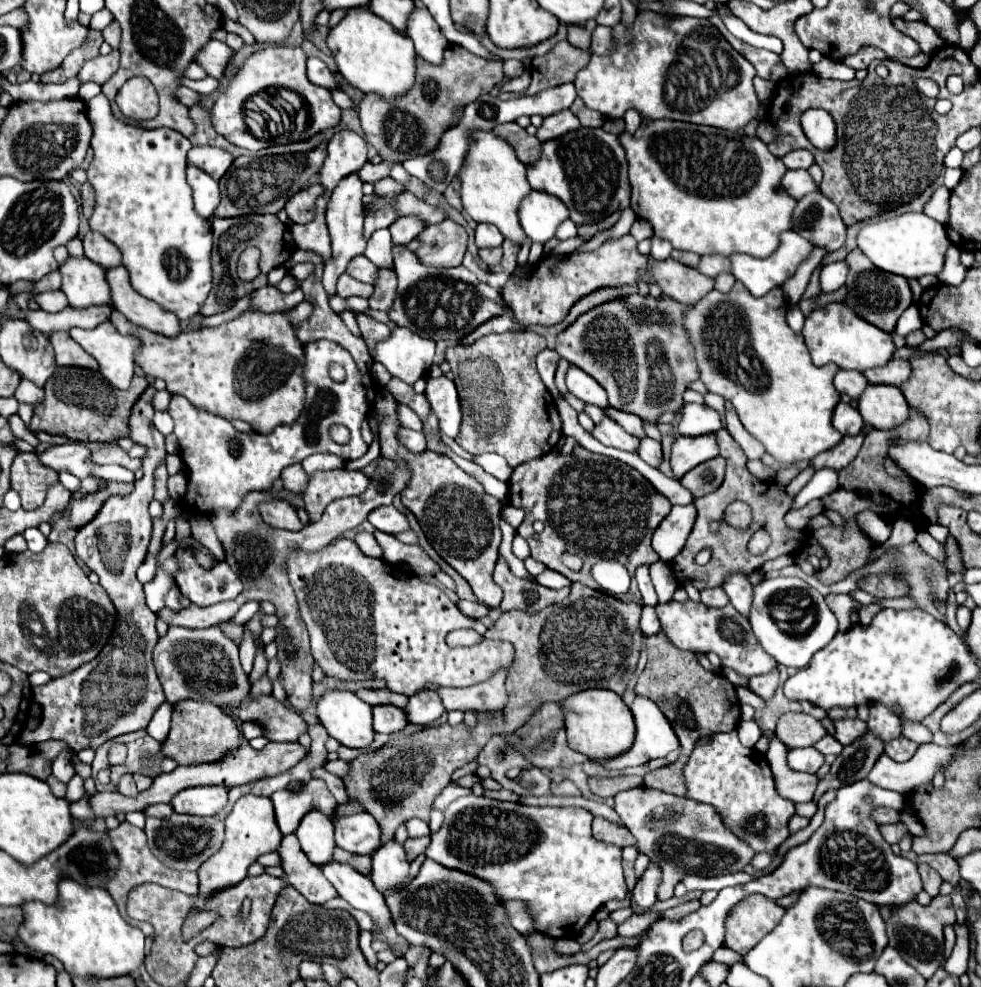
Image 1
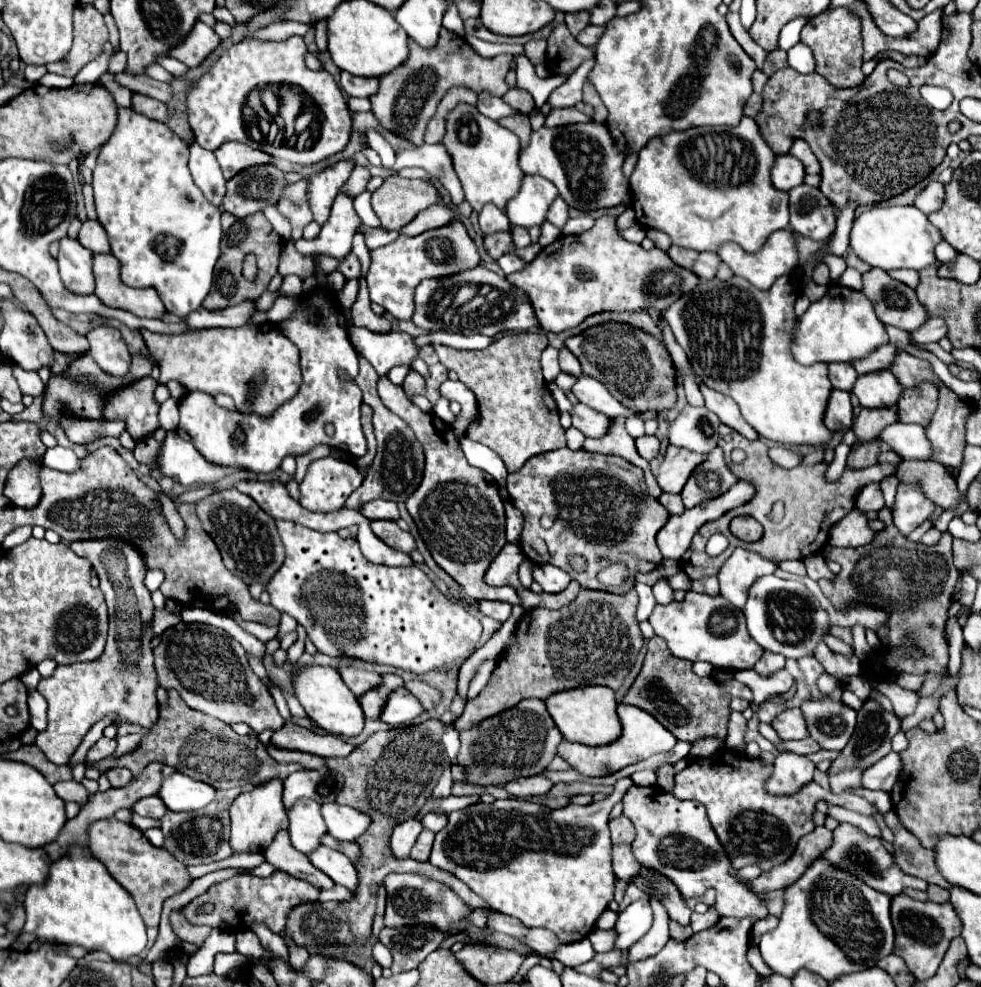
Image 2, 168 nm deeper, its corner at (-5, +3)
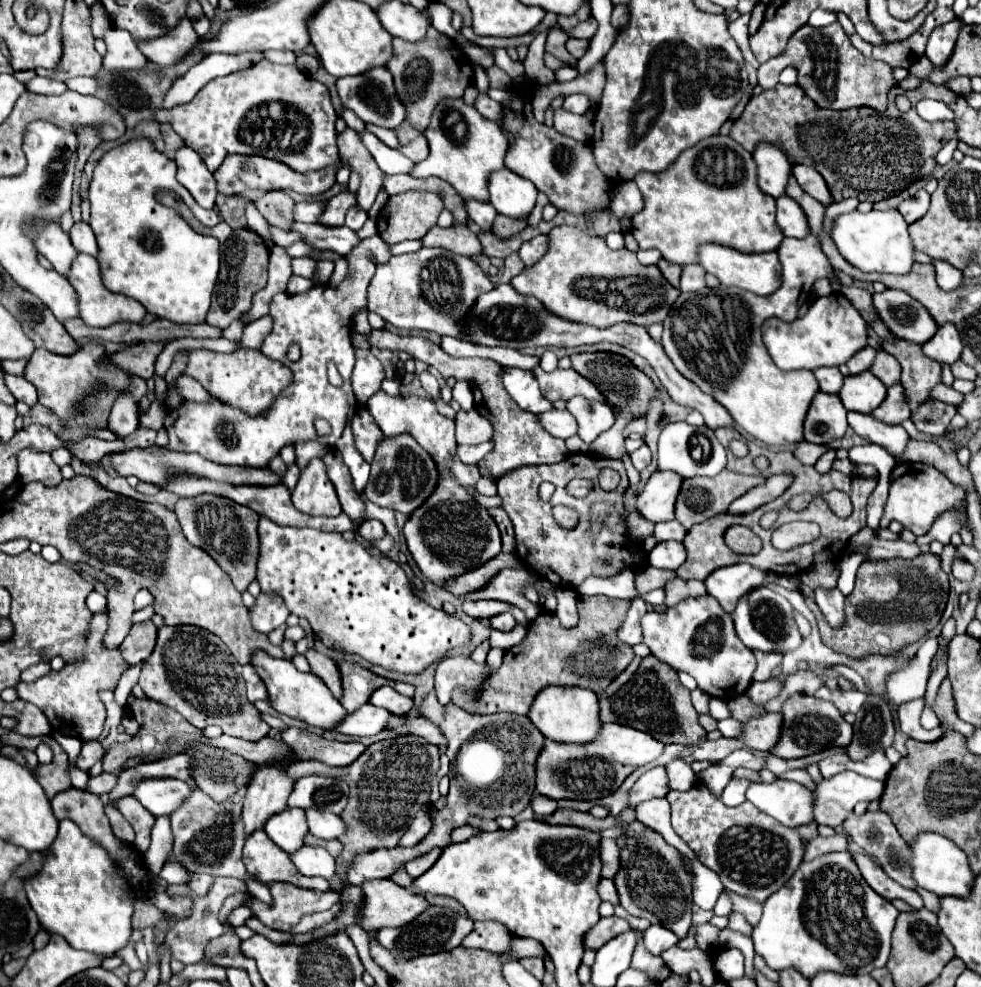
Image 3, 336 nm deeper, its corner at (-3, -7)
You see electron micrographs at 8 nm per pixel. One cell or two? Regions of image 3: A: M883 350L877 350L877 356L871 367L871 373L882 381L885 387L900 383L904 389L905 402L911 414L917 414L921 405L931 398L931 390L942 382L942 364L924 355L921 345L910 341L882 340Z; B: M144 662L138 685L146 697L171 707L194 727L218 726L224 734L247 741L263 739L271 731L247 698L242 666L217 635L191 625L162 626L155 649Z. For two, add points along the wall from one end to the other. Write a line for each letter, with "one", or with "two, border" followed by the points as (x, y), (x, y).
A: two, border (883, 350), (888, 352), (899, 364), (901, 370), (900, 381)
B: one

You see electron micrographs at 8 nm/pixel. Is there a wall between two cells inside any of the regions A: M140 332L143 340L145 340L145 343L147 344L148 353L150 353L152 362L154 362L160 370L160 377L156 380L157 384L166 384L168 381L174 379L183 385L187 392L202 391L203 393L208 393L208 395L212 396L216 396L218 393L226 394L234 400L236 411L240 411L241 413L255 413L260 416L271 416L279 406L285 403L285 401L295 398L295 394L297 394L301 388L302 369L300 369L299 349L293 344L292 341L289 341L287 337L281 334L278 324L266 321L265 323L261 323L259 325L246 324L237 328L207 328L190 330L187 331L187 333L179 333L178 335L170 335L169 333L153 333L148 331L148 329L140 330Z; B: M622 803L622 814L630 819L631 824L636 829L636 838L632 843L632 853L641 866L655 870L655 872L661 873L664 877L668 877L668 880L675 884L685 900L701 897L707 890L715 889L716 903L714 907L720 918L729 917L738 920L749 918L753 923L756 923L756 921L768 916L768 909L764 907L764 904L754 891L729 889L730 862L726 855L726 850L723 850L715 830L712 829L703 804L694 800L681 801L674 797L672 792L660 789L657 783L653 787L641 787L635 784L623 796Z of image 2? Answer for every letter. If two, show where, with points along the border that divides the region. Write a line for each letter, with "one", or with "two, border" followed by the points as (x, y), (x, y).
A: one
B: one

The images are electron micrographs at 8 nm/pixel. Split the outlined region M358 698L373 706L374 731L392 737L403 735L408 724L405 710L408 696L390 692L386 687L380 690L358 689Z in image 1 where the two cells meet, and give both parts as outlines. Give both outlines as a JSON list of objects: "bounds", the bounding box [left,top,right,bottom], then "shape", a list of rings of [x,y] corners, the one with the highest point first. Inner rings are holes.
[{"bounds":[357,687,409,710],"shape":[[[386,687],[380,690],[358,689],[357,696],[373,707],[388,704],[397,705],[397,708],[401,708],[402,710],[406,710],[409,701],[408,696],[390,692],[390,689]]]},{"bounds":[373,705,408,737],"shape":[[[379,705],[373,707],[374,731],[380,734],[387,734],[392,737],[403,735],[408,724],[405,710],[397,708],[397,705]]]}]

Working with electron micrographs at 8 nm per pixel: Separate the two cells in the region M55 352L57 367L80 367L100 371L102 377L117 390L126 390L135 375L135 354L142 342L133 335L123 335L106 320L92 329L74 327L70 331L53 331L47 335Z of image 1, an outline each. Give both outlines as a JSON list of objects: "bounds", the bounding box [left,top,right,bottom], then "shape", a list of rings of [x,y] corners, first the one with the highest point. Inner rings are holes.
[{"bounds":[69,320,142,390],"shape":[[[106,320],[102,324],[92,329],[74,327],[69,331],[72,337],[79,346],[93,356],[99,365],[100,374],[117,390],[126,390],[130,386],[133,375],[135,375],[135,354],[142,342],[133,335],[123,335],[118,332],[117,328]]]},{"bounds":[47,331,99,371],"shape":[[[69,331],[49,332],[47,337],[52,343],[57,367],[74,366],[99,371],[97,360],[70,337]]]}]

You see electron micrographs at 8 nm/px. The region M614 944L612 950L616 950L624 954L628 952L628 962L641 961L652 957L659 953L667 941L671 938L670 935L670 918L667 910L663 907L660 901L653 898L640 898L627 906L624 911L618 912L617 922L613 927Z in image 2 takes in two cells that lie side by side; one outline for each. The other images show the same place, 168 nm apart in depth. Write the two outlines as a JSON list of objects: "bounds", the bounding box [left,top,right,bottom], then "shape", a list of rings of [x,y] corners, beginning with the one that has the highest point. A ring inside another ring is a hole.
[{"bounds":[612,898,653,954],"shape":[[[640,898],[618,912],[617,922],[613,927],[614,944],[612,950],[624,954],[635,945],[641,937],[649,932],[653,923],[653,913],[648,898]]]},{"bounds":[627,897,672,962],"shape":[[[656,897],[649,900],[653,913],[652,927],[646,935],[630,947],[627,958],[628,962],[641,961],[656,955],[656,953],[663,949],[667,941],[672,939],[670,935],[670,918],[668,917],[667,910]]]}]

